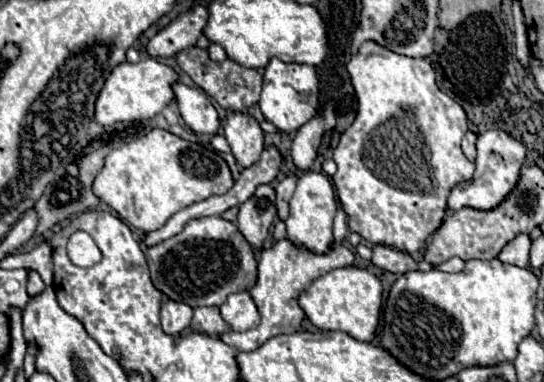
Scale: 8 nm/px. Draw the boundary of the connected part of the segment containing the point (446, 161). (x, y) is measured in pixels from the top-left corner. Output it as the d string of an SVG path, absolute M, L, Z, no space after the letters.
M372 40L364 42L360 48L358 48L358 54L354 54L348 62L348 74L350 74L350 80L352 80L352 86L356 90L356 98L358 98L358 114L356 114L356 120L342 132L340 136L340 144L336 146L334 150L334 162L338 166L336 174L332 176L332 182L336 186L336 194L340 198L340 204L342 204L342 210L346 212L348 216L348 226L352 232L358 232L364 240L372 242L372 244L384 244L384 246L392 246L392 248L398 248L402 252L416 252L420 250L428 236L432 236L432 232L442 224L444 220L444 214L446 214L446 198L448 198L448 192L452 186L460 184L460 182L468 182L474 174L474 164L462 154L460 150L460 142L464 138L464 134L468 132L468 118L466 118L466 112L462 110L462 106L458 102L454 102L450 96L446 96L444 92L438 90L436 86L436 80L434 80L434 70L432 66L424 60L424 58L408 58L408 56L400 56Z

